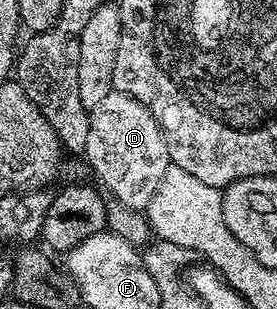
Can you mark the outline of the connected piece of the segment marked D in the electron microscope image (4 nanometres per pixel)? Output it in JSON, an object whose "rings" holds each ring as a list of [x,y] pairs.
{"rings":[[[113,90],[97,97],[89,114],[90,125],[84,159],[98,175],[97,183],[107,193],[110,191],[121,207],[146,210],[152,196],[156,194],[160,178],[171,167],[166,139],[156,118],[152,118],[150,111],[140,102],[136,102],[136,98]]]}

